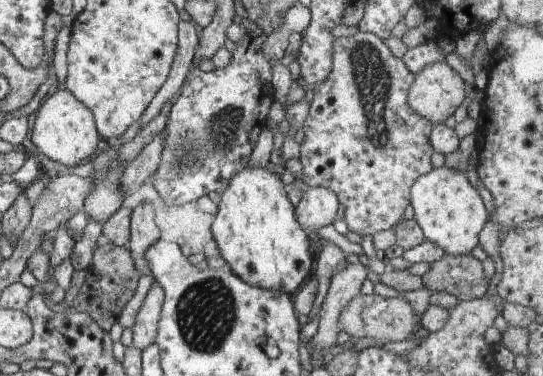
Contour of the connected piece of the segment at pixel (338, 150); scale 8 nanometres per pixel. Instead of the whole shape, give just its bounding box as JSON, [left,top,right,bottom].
[299,30,434,235]

